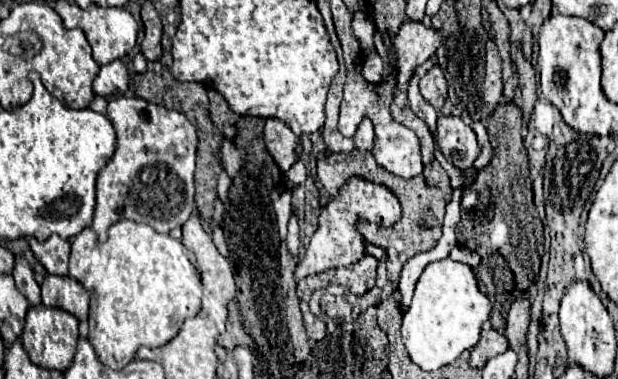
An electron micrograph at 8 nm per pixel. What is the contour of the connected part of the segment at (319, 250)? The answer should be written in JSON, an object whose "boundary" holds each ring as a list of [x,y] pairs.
{"boundary":[[[351,176],[347,184],[343,184],[339,192],[333,198],[329,198],[325,206],[321,206],[319,228],[311,236],[303,262],[299,262],[297,266],[295,280],[339,266],[349,267],[359,262],[365,256],[365,246],[367,246],[365,238],[357,230],[359,220],[367,220],[377,226],[393,226],[395,222],[399,222],[399,218],[401,218],[401,204],[387,186],[369,182],[359,176]]]}

